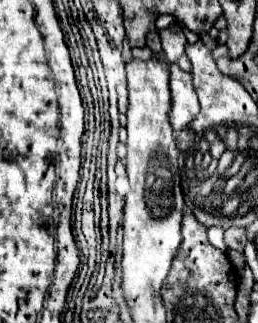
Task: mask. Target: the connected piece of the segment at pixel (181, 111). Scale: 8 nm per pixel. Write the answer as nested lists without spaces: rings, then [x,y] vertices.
[[[170,64],[170,90],[172,90],[172,116],[170,124],[174,132],[180,132],[188,126],[200,112],[198,96],[192,86],[192,74],[184,72],[180,66]]]

